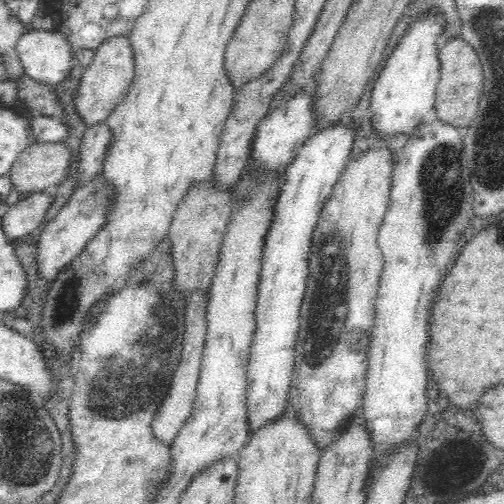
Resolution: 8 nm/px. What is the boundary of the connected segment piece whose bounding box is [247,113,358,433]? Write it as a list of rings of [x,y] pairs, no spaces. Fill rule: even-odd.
[[[350,113],[316,128],[302,146],[299,146],[284,173],[285,180],[261,262],[255,313],[256,330],[247,366],[249,433],[271,421],[284,411],[288,404],[289,382],[295,361],[313,230],[324,202],[328,200],[345,162],[350,158],[356,134],[358,124],[352,120]]]

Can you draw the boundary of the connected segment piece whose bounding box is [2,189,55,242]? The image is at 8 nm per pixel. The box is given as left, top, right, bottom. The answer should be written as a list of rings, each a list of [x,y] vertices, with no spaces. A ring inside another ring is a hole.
[[[53,189],[30,192],[10,206],[2,218],[2,228],[9,241],[22,238],[41,226],[55,200]]]

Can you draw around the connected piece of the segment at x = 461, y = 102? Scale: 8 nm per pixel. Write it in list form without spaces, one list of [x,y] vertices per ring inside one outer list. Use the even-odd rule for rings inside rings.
[[[461,36],[442,42],[439,47],[440,80],[434,102],[435,116],[456,125],[467,127],[476,115],[483,95],[484,75],[477,50]]]

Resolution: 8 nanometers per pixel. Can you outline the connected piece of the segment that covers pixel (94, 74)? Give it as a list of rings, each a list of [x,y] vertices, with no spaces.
[[[126,35],[109,36],[95,50],[94,60],[82,74],[82,82],[76,98],[78,116],[90,126],[95,122],[106,119],[114,112],[117,104],[126,96],[135,75],[135,58],[130,37]]]

